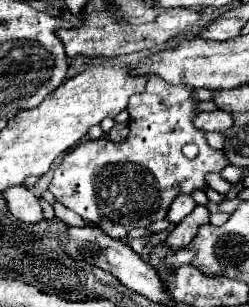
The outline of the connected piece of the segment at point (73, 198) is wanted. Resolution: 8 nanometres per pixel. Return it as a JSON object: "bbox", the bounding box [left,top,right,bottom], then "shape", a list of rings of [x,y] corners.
{"bbox":[50,76,228,240],"shape":[[[150,76],[146,90],[142,94],[134,94],[128,102],[130,114],[128,140],[124,144],[114,144],[110,140],[98,138],[78,144],[62,158],[62,162],[54,170],[50,192],[66,208],[80,214],[86,222],[96,224],[104,234],[114,236],[116,240],[124,240],[132,228],[150,226],[152,222],[166,218],[166,212],[178,194],[206,190],[208,188],[206,174],[210,172],[220,174],[228,166],[228,158],[224,156],[224,152],[214,150],[206,142],[206,132],[194,126],[194,118],[200,114],[198,104],[200,100],[196,98],[194,88],[172,86],[164,82],[160,76]]]}

